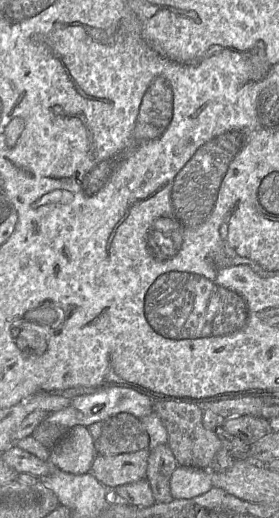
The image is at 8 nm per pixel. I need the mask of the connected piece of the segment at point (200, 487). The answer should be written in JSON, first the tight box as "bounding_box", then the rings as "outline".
{"bounding_box":[170,465,212,500],"outline":[[[178,465],[170,480],[170,491],[175,500],[194,498],[212,488],[211,473],[208,469]]]}

